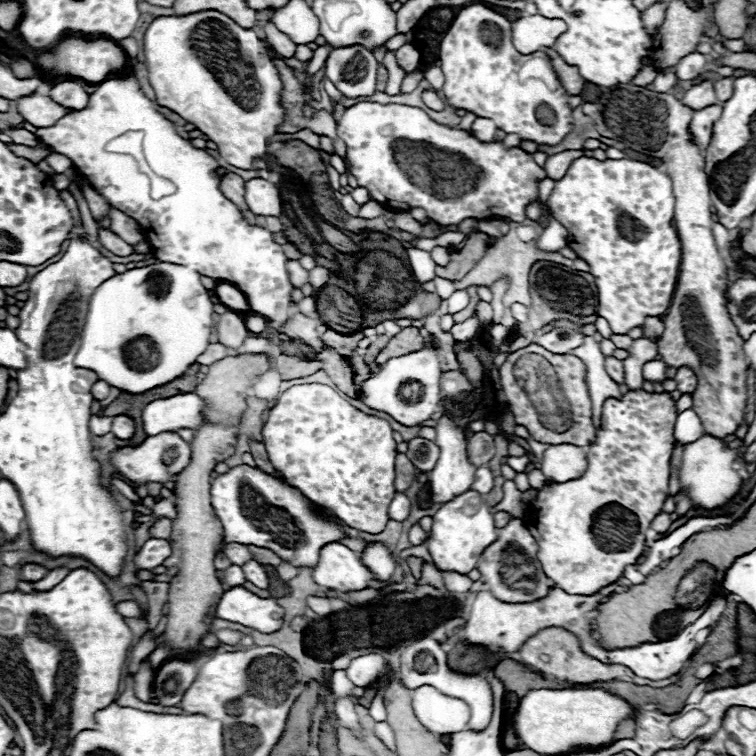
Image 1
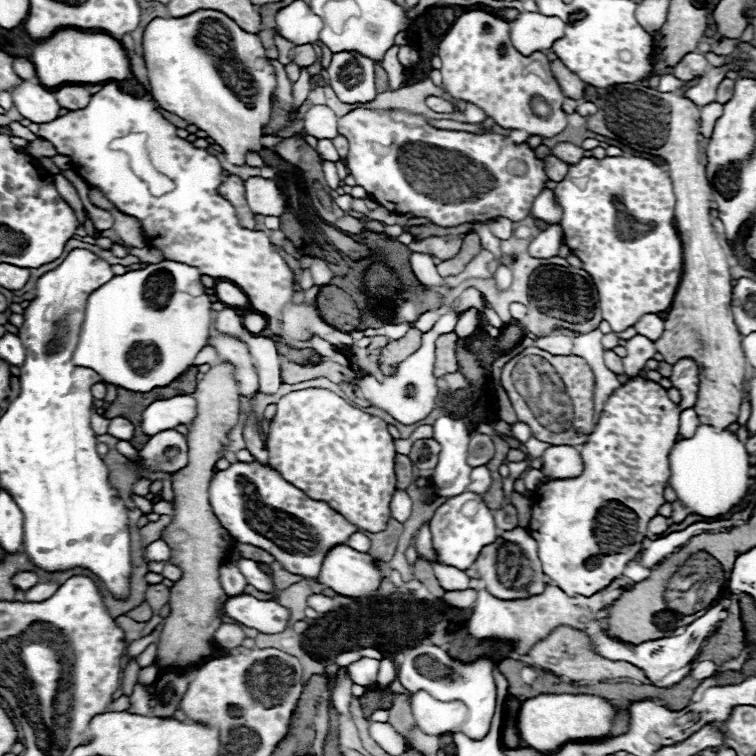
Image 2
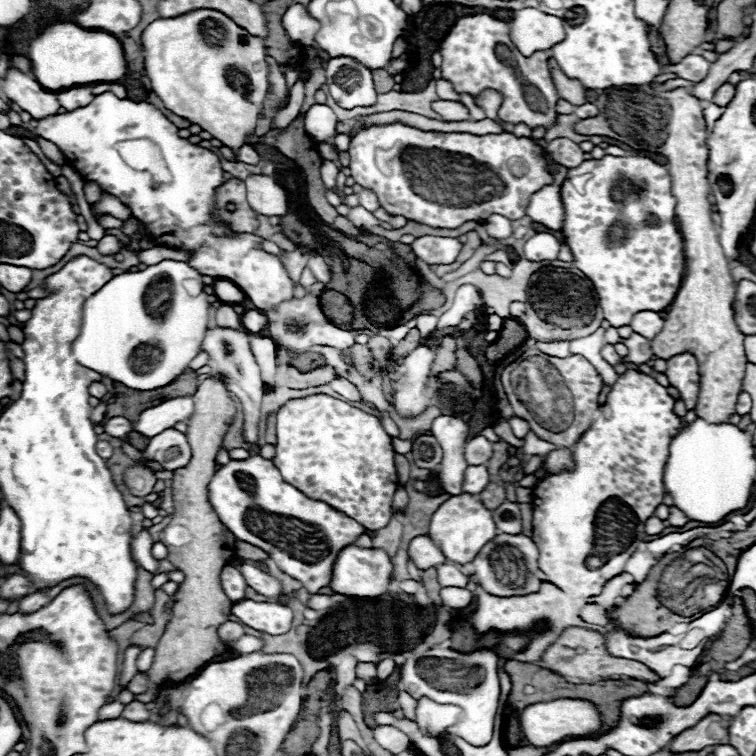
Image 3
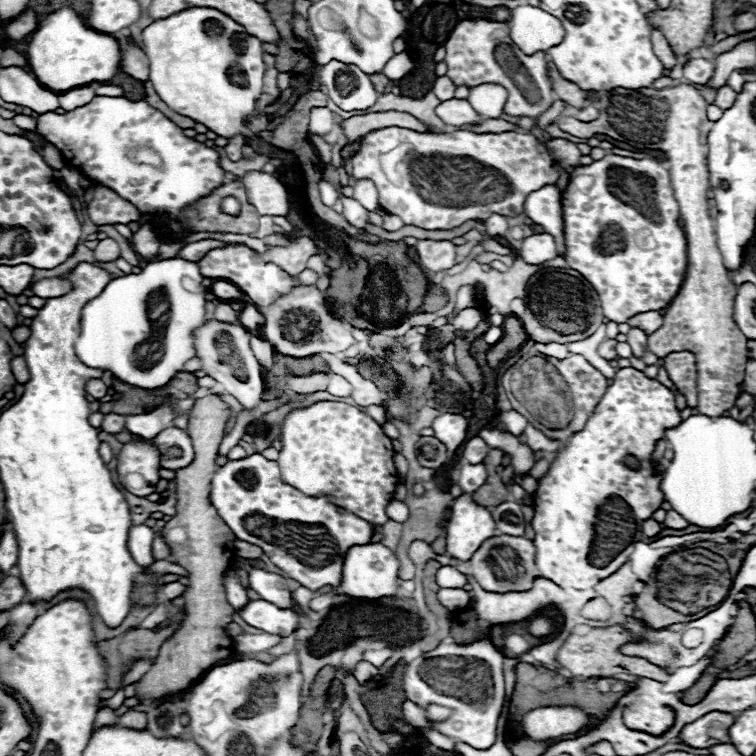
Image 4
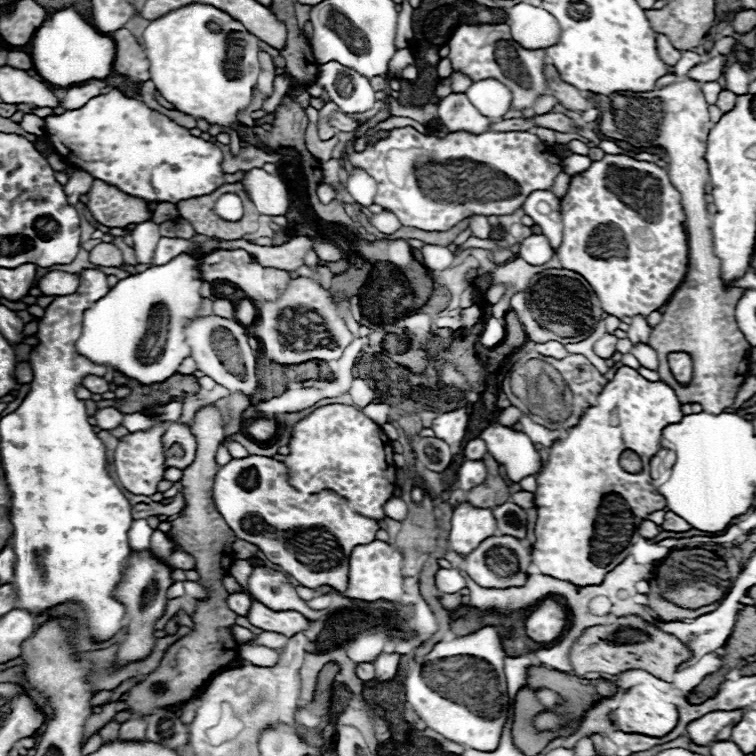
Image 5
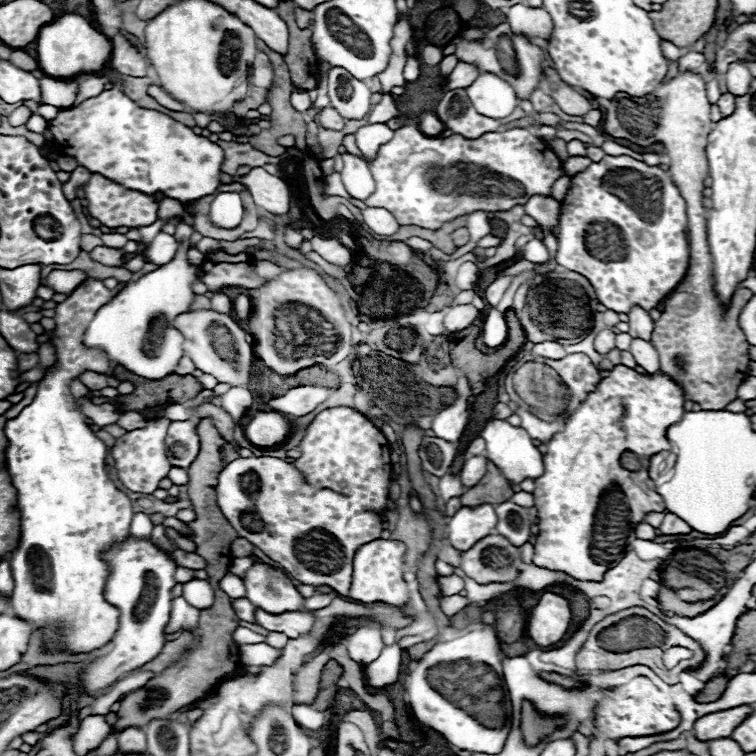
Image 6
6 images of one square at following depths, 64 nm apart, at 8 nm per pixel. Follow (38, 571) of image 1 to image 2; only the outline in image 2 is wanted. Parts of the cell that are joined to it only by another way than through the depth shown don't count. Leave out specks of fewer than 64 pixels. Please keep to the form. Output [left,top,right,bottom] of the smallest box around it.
[12,572,38,590]

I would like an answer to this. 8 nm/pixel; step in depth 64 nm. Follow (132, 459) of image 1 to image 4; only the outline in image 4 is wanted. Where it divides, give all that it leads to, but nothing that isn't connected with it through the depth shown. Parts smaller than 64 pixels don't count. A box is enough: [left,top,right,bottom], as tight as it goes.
[156,426,194,470]

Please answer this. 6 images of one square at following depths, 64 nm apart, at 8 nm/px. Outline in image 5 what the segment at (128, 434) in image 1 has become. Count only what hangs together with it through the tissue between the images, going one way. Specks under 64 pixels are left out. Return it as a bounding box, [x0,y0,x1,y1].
[92,408,124,430]

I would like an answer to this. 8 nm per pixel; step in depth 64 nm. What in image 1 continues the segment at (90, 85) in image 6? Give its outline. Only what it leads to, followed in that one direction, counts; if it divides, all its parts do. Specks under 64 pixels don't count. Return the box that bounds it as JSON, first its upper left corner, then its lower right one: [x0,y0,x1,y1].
[48,80,90,110]

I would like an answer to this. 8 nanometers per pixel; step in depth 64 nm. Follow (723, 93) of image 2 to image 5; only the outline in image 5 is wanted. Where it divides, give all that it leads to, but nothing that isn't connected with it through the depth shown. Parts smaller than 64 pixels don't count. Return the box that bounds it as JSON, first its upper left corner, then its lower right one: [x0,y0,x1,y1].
[716,90,736,112]

